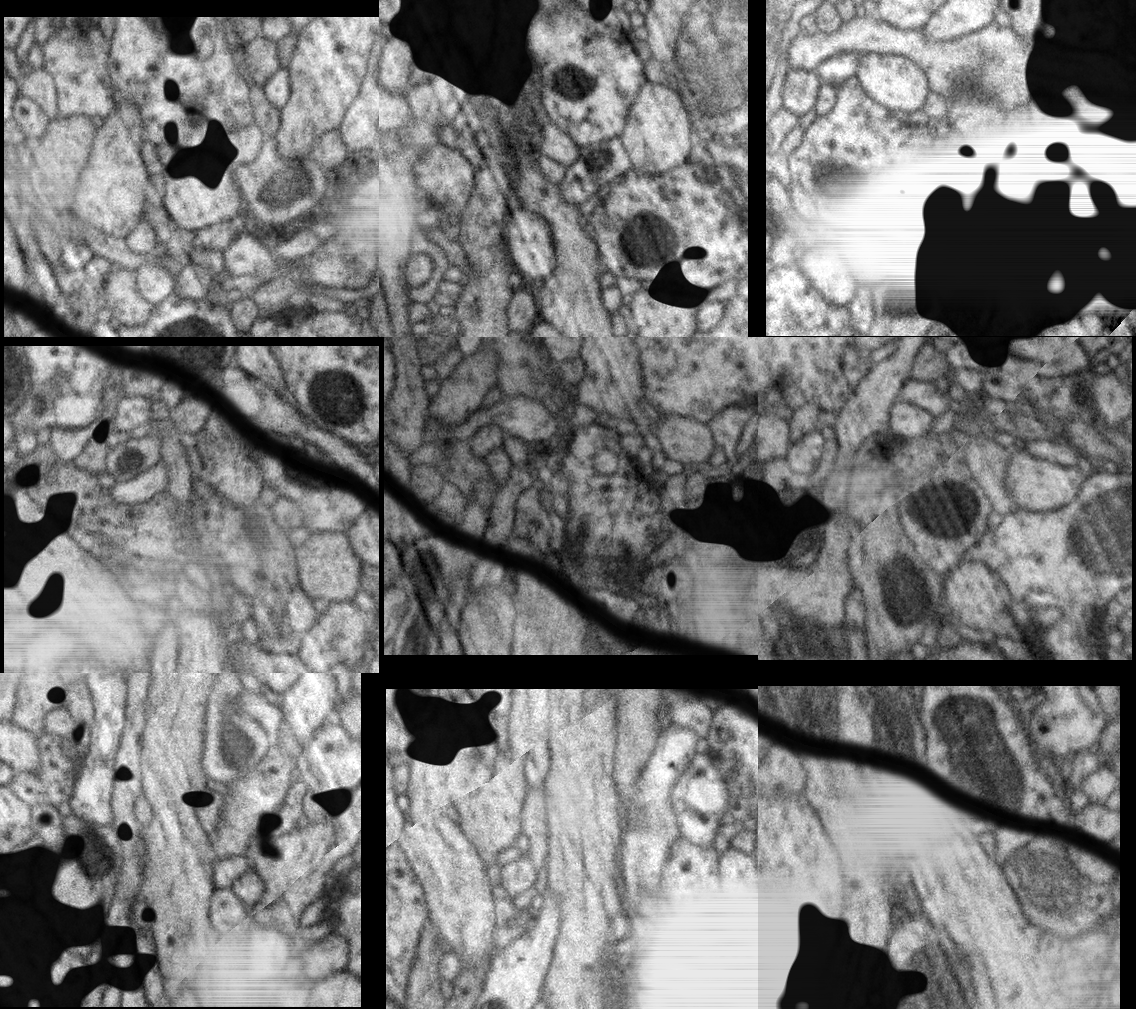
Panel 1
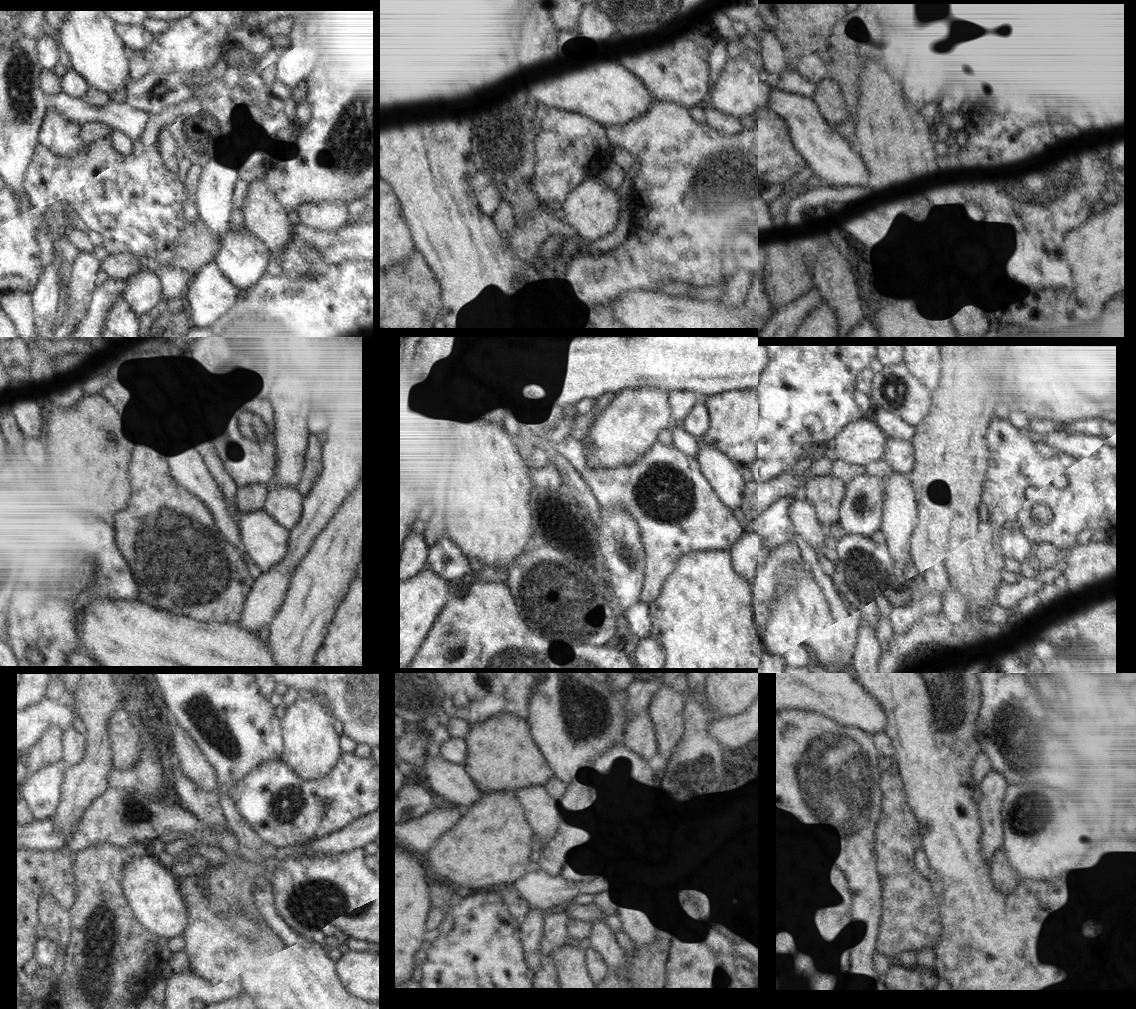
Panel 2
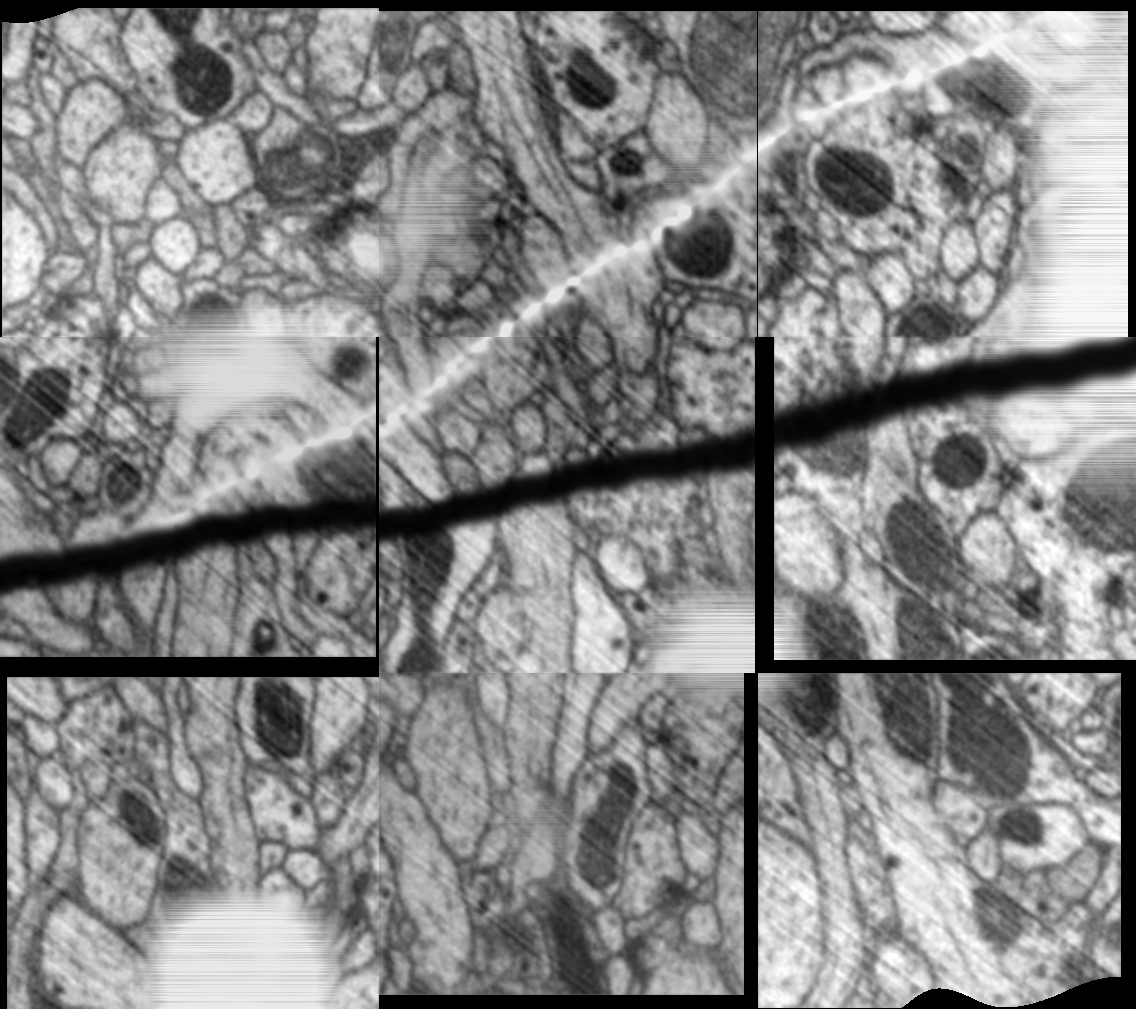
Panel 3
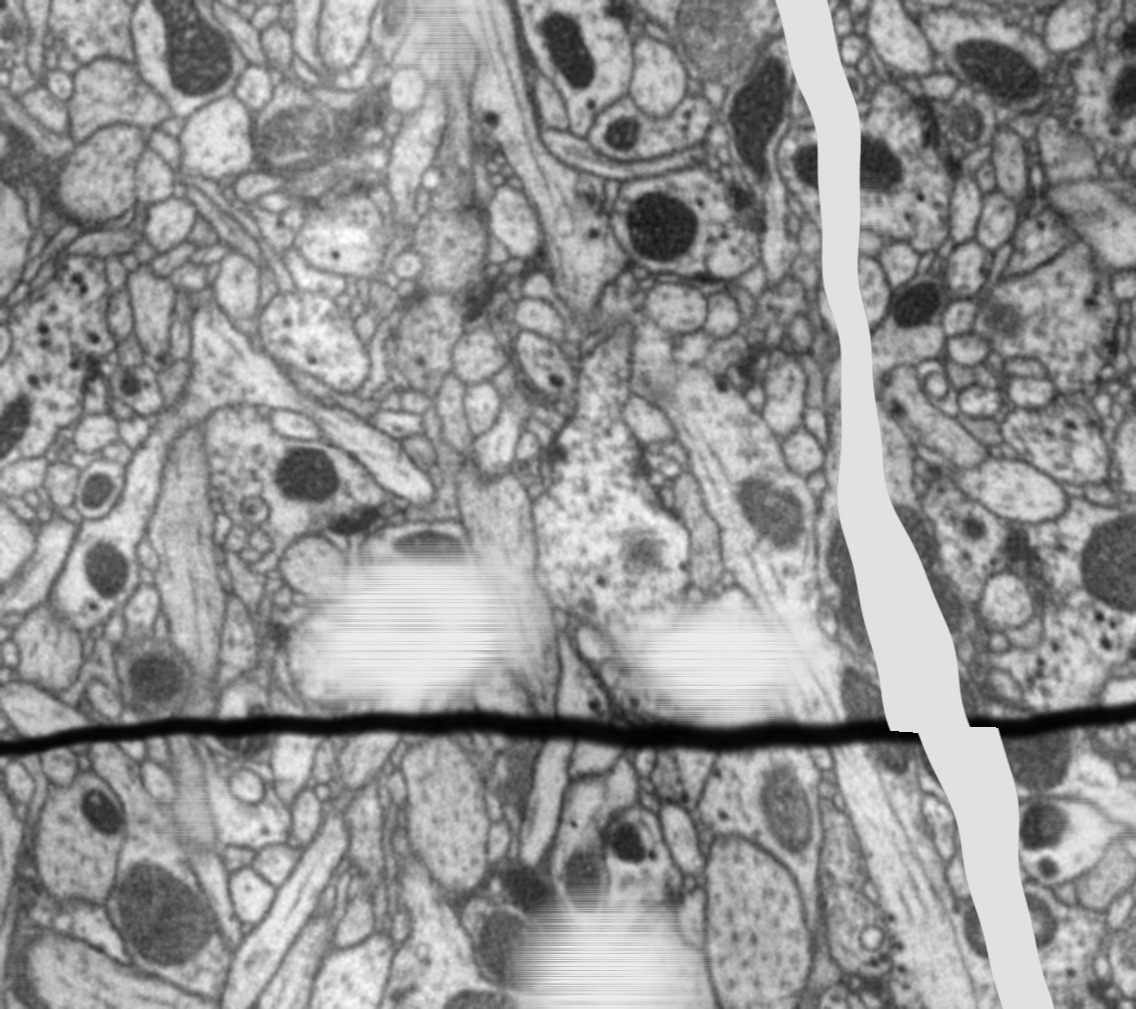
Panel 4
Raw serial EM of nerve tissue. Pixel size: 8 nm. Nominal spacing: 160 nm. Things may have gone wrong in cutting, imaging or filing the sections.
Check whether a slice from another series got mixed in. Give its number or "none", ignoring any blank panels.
none

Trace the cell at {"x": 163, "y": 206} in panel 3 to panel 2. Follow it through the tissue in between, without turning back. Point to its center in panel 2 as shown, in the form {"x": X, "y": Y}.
{"x": 541, "y": 810}

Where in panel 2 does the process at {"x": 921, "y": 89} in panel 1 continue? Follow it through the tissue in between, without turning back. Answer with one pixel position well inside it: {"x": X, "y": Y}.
{"x": 88, "y": 36}

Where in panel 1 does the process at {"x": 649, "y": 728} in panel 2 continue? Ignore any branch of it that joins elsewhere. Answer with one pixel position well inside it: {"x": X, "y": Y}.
{"x": 243, "y": 146}

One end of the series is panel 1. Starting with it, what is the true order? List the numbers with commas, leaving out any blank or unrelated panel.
1, 3, 4, 2

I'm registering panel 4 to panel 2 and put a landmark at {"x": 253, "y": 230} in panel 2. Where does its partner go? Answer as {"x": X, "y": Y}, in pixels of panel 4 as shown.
{"x": 1003, "y": 208}

